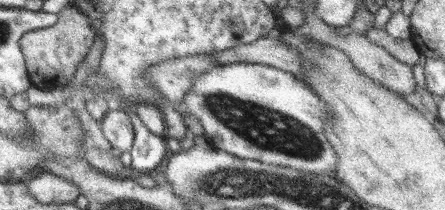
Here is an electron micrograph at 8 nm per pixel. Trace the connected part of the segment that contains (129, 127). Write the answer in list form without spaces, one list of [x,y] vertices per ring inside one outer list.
[[[111,108],[99,124],[105,139],[112,148],[114,147],[122,152],[132,151],[135,139],[134,128],[124,111]]]

